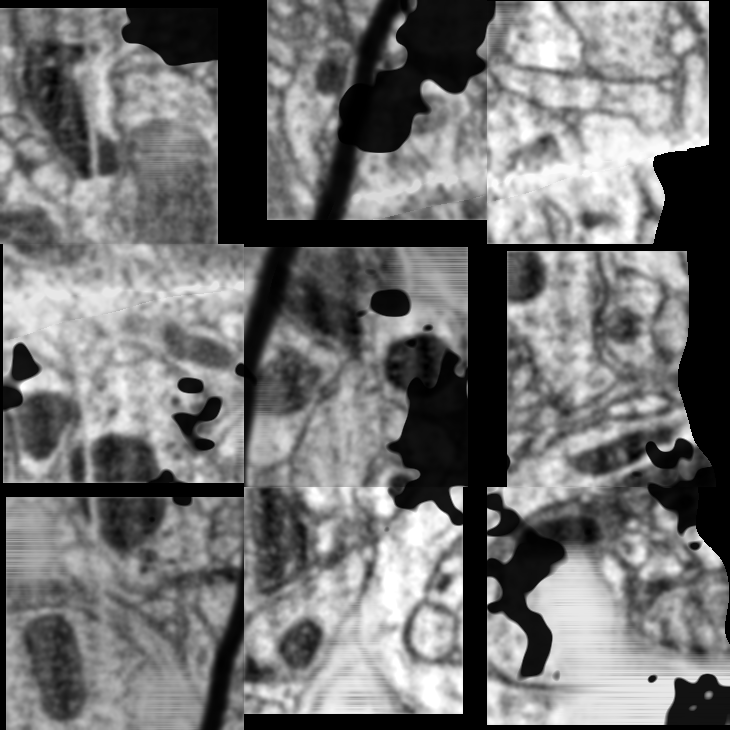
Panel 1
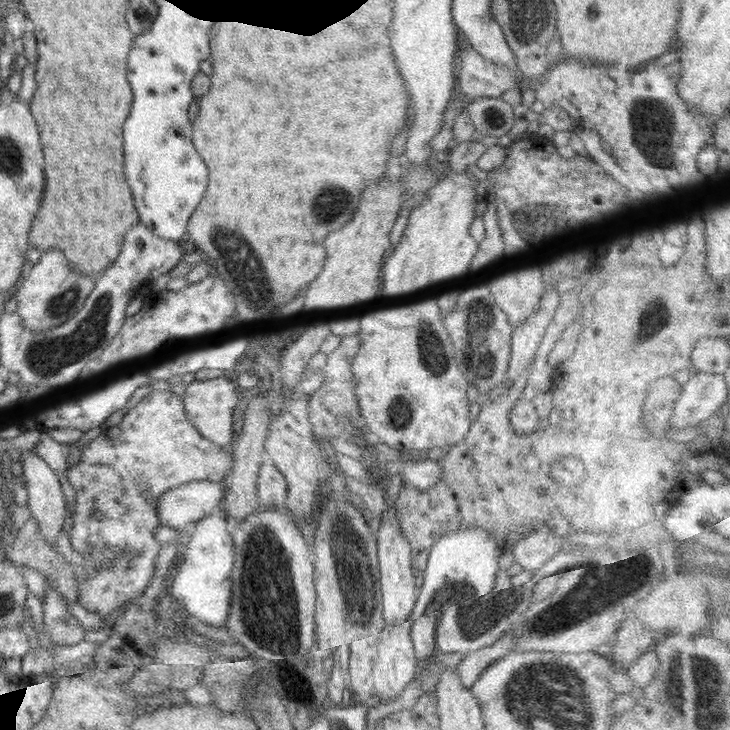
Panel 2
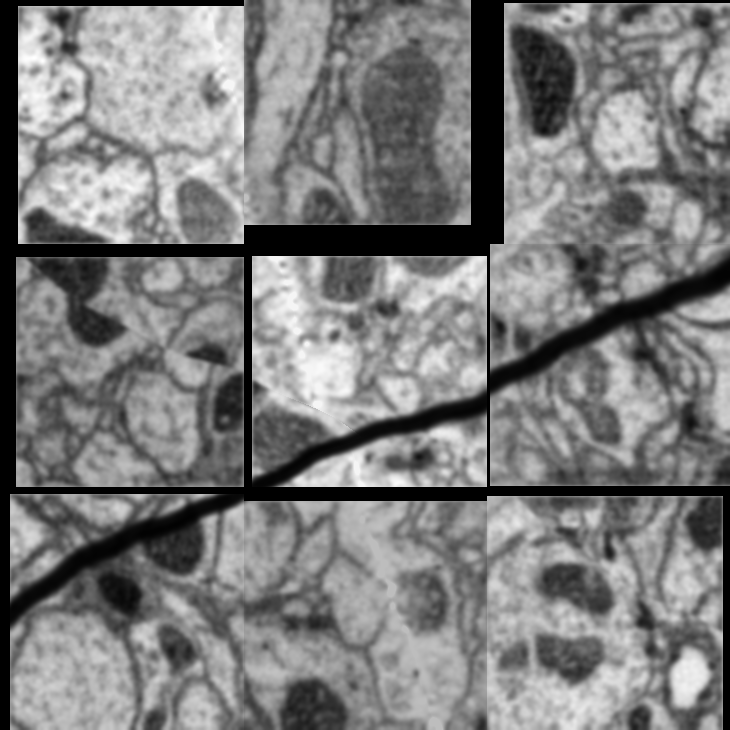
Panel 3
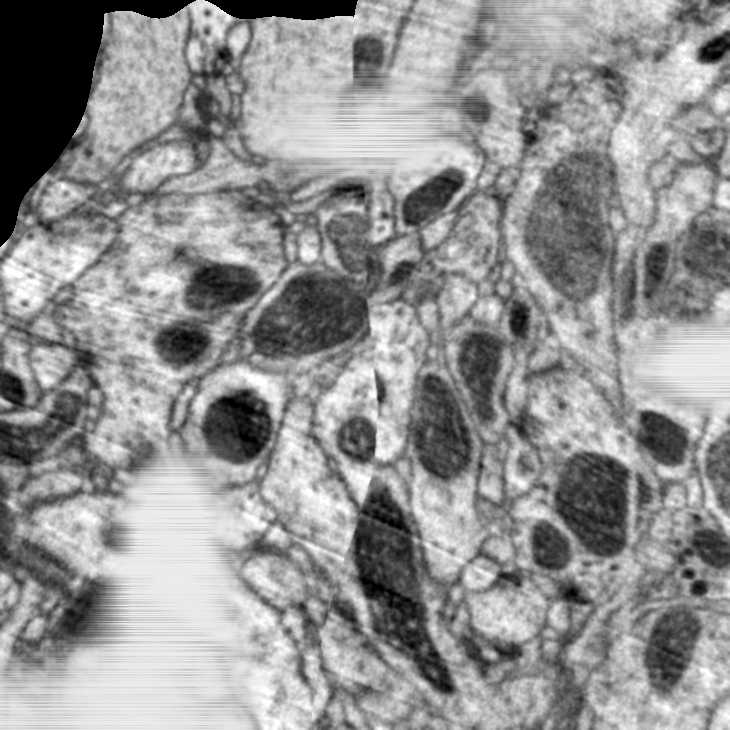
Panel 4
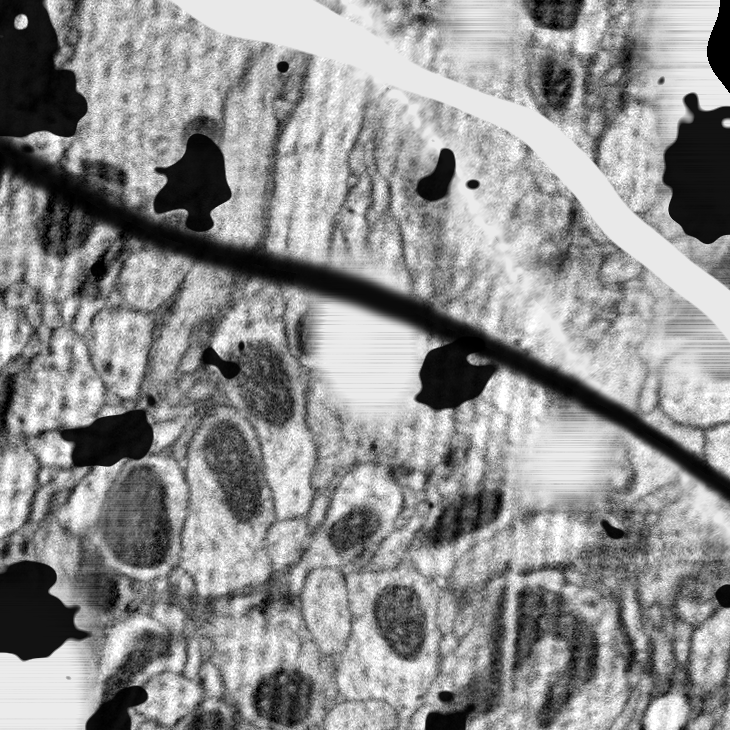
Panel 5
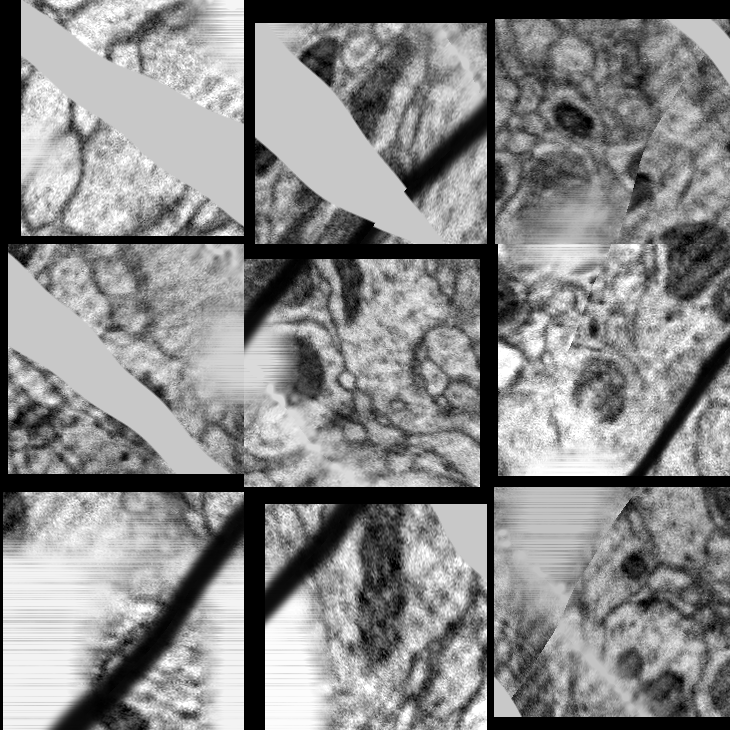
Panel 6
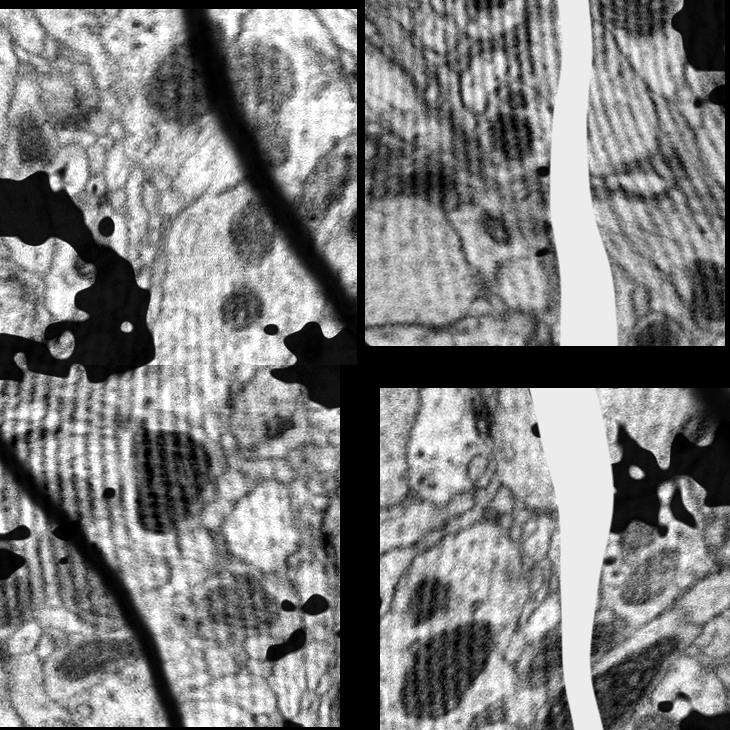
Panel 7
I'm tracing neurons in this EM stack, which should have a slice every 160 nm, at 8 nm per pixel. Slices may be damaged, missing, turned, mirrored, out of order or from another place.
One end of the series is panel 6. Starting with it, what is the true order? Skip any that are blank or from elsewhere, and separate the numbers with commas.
6, 4, 1, 7, 3, 5, 2

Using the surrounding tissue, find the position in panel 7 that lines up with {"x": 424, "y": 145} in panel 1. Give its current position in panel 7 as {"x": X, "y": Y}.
{"x": 643, "y": 559}

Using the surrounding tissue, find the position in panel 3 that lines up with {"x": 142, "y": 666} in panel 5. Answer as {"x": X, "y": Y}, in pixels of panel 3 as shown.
{"x": 188, "y": 684}

